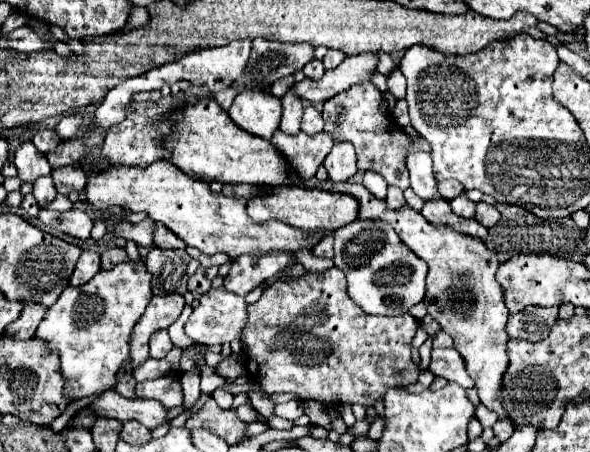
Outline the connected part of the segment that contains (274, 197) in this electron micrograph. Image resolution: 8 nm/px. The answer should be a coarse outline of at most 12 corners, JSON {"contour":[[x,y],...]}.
{"contour":[[303,186],[263,188],[247,200],[253,222],[305,232],[357,220],[353,196]]}

